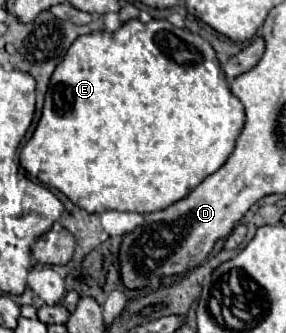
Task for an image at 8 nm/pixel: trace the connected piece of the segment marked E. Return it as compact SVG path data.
M131 19L131 21L123 23L121 29L117 29L115 33L99 31L99 33L81 35L67 49L67 55L63 57L63 61L59 63L59 67L55 67L55 73L51 75L51 87L45 95L43 115L41 115L31 139L23 145L21 155L19 155L19 163L31 177L39 179L43 185L59 189L77 207L81 207L89 213L101 213L103 231L111 237L117 237L117 235L127 235L135 227L139 227L139 223L143 223L141 215L167 209L169 205L185 199L191 189L195 189L205 177L215 173L227 161L227 157L233 153L235 141L237 141L243 125L245 125L243 105L239 103L239 99L235 99L235 95L231 95L229 83L219 67L215 51L203 37L191 33L189 29L177 29L165 19L151 19L149 23L141 23L139 19Z

